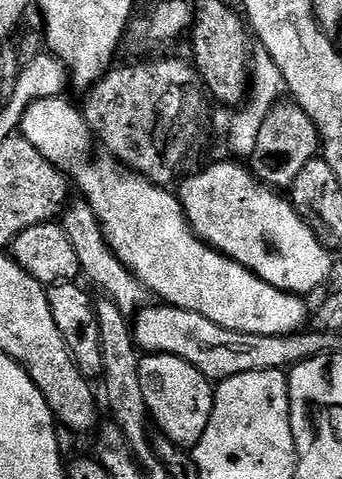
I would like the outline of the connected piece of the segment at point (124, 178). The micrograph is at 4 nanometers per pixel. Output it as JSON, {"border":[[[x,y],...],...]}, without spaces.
{"border":[[[68,98],[55,100],[43,100],[34,102],[22,118],[19,126],[25,140],[30,142],[40,153],[49,160],[55,168],[70,177],[71,183],[80,187],[79,195],[87,200],[92,208],[100,228],[104,231],[104,237],[108,244],[116,251],[117,258],[140,280],[149,293],[161,296],[165,305],[173,308],[181,308],[183,311],[193,311],[216,323],[218,327],[224,327],[228,331],[236,331],[242,335],[260,336],[289,336],[299,333],[309,323],[310,308],[303,304],[299,295],[291,292],[283,292],[266,281],[258,278],[249,268],[223,256],[216,249],[205,244],[199,236],[193,232],[184,216],[184,208],[179,199],[172,196],[167,187],[159,184],[151,184],[143,176],[123,167],[117,166],[111,159],[100,160],[95,164],[88,160],[88,151],[94,144],[94,133],[84,120],[81,111],[68,101]]]}

